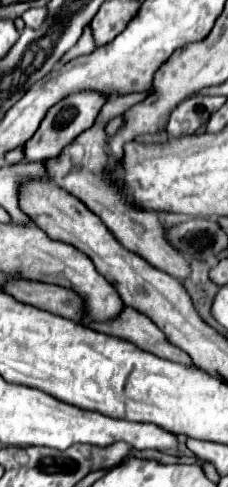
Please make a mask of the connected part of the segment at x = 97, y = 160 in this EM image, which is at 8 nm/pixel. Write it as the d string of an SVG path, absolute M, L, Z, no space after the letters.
M150 90L146 92L138 92L138 94L122 94L116 98L110 98L92 128L88 128L86 132L82 132L76 142L70 142L70 146L66 146L62 150L62 154L58 154L58 158L50 158L46 160L46 170L50 170L50 180L56 182L60 188L64 188L66 192L70 192L72 196L76 196L78 200L84 202L86 208L90 208L94 214L98 214L98 218L108 226L108 230L118 238L118 242L122 246L126 246L126 250L138 254L140 258L144 258L146 262L150 262L150 266L170 274L172 278L178 280L186 280L190 276L190 264L188 260L178 254L168 242L166 242L166 232L158 222L156 212L148 212L148 210L138 210L134 208L126 198L122 198L122 190L118 186L114 186L114 182L108 178L108 168L112 164L110 160L110 152L108 152L108 134L106 134L106 124L116 118L122 116L128 106L134 106L138 102L142 102L142 98L150 96Z

